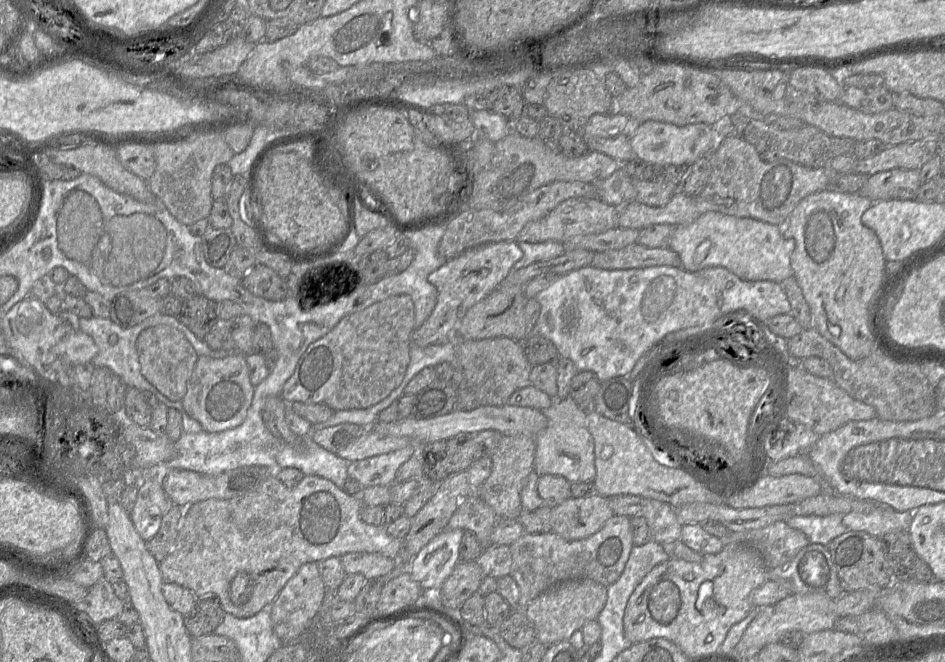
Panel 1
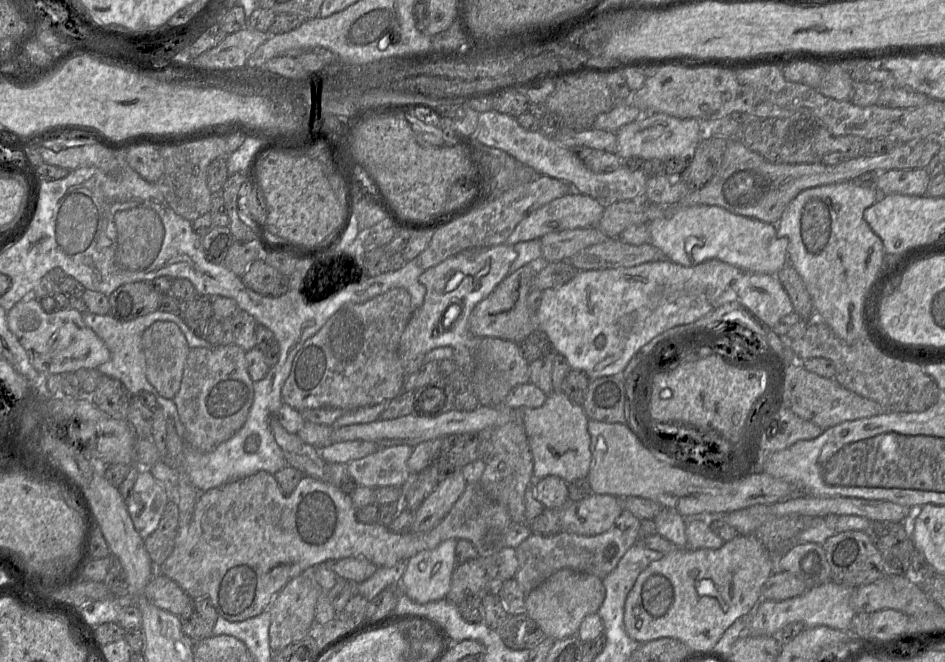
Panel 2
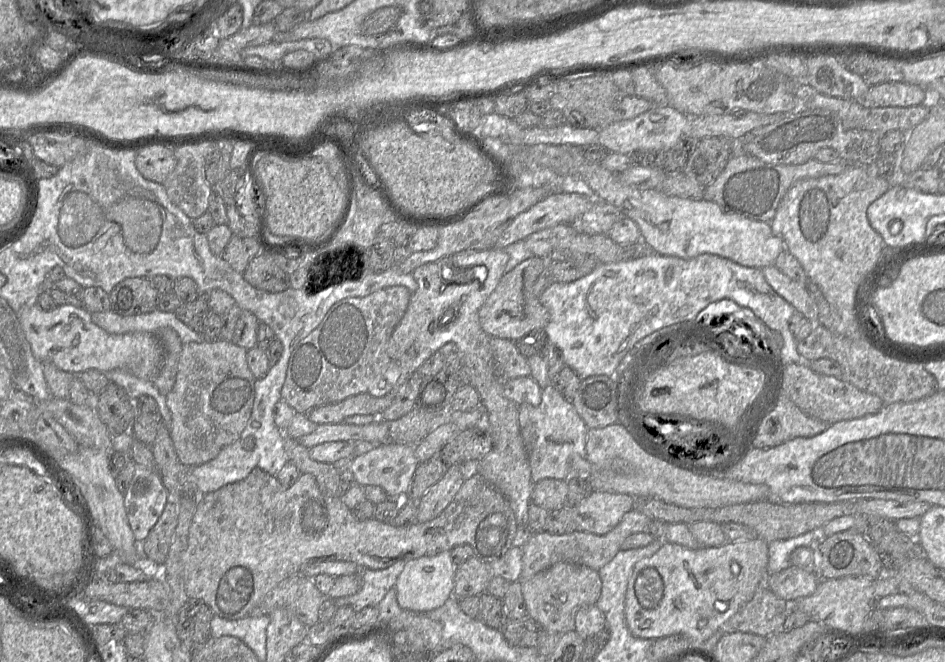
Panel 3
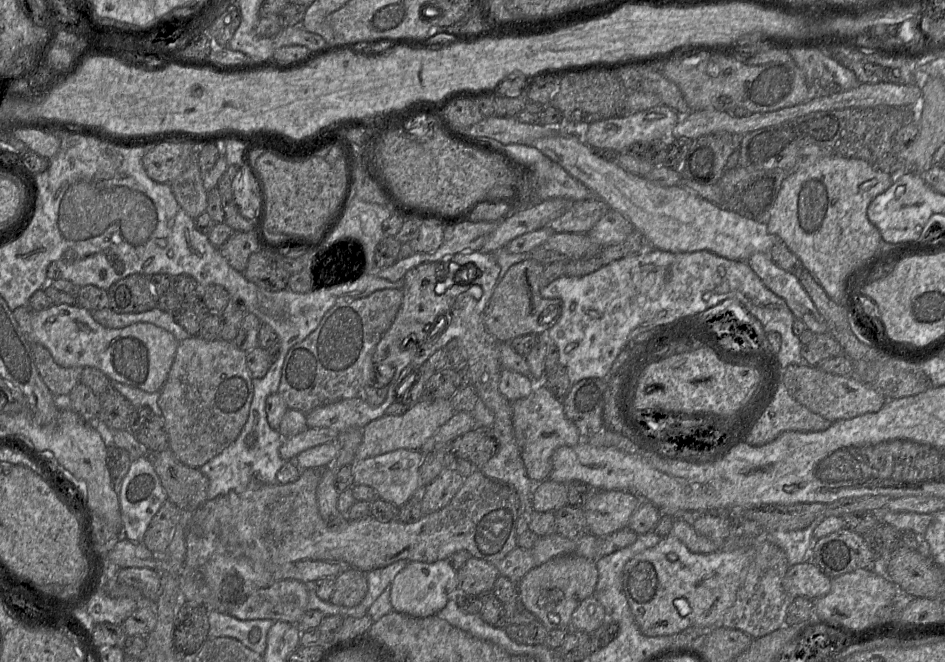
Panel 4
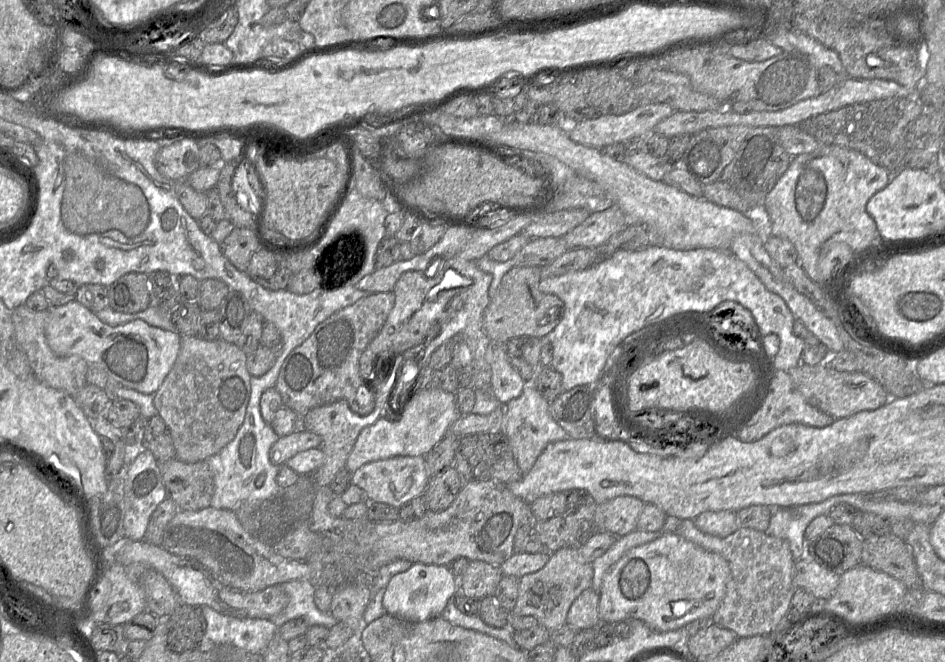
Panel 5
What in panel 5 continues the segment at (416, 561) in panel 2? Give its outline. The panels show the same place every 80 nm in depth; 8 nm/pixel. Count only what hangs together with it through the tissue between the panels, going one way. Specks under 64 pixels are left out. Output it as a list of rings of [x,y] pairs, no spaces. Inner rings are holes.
[[[412,563],[407,571],[393,576],[385,589],[386,591],[382,602],[387,614],[397,616],[410,622],[424,622],[441,615],[448,600],[459,589],[459,581],[449,571],[447,565]]]

